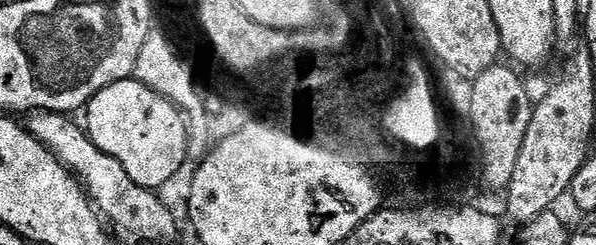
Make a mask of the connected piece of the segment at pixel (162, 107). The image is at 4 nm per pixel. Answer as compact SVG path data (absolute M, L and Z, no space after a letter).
M138 82L105 86L87 103L85 131L105 154L125 166L125 174L137 186L160 190L183 168L187 160L189 121L169 98Z

